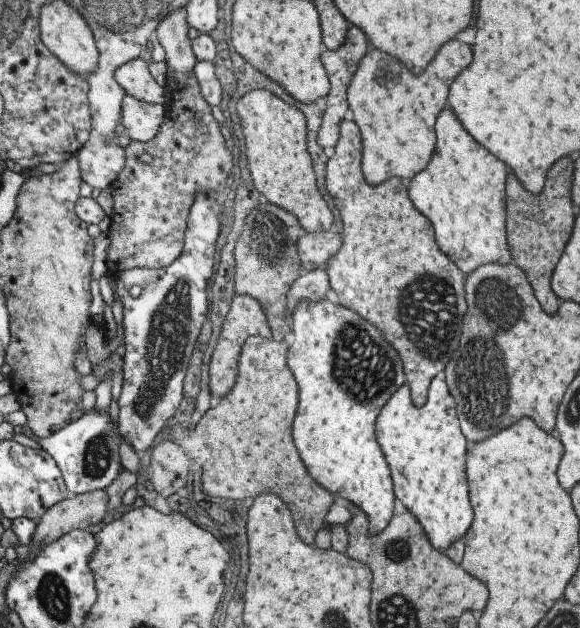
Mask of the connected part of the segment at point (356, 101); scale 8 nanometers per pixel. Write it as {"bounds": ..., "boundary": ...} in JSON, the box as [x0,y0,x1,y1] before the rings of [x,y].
{"bounds":[346,40,471,186],"boundary":[[[457,40],[445,42],[427,64],[427,74],[423,70],[415,78],[407,76],[399,60],[381,50],[369,50],[359,60],[346,90],[346,101],[353,122],[360,130],[359,140],[363,144],[360,169],[369,186],[389,176],[411,178],[411,174],[423,170],[433,152],[433,122],[437,112],[445,106],[447,86],[469,62],[471,48]]]}

